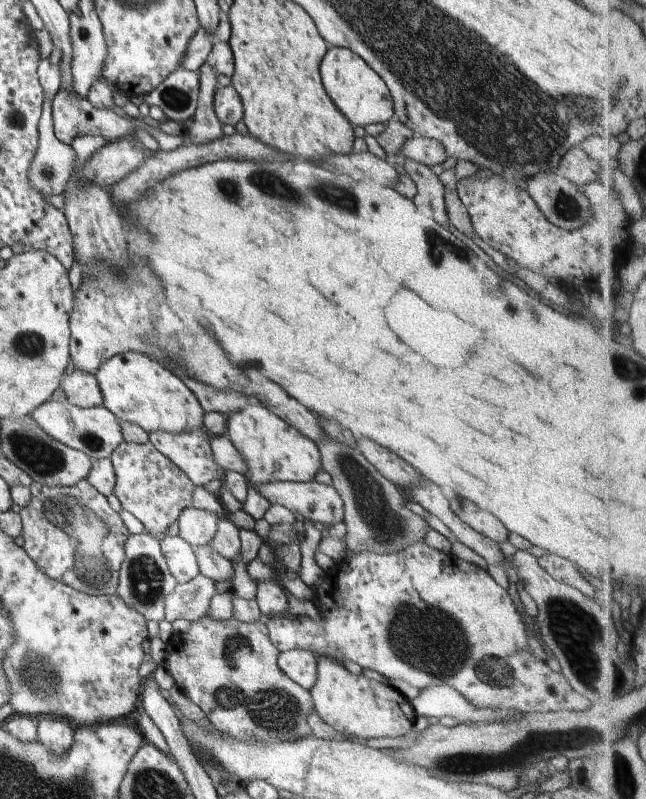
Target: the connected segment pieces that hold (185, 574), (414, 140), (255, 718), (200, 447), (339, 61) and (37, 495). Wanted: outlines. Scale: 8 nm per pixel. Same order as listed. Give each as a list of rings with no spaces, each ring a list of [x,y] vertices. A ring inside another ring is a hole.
[[[161,535],[159,537],[162,554],[168,570],[178,584],[187,583],[200,574],[195,548],[191,547],[180,535]]]
[[[416,134],[410,140],[406,140],[401,156],[429,167],[444,162],[447,157],[444,146],[438,140]]]
[[[206,615],[200,620],[190,621],[187,632],[174,635],[163,666],[174,678],[175,685],[201,708],[218,731],[244,742],[294,742],[313,735],[307,720],[315,711],[314,702],[311,692],[296,684],[278,666],[279,652],[270,640],[267,625],[261,621],[243,623],[230,617],[230,620],[220,622]]]
[[[205,430],[192,432],[154,431],[149,441],[154,448],[169,458],[195,485],[206,486],[212,480],[224,483],[226,471],[220,468],[212,456],[212,435]]]
[[[329,45],[320,63],[320,76],[328,96],[336,108],[350,121],[353,127],[367,126],[377,122],[386,123],[394,116],[393,98],[390,89],[377,72],[358,54],[349,48]]]
[[[88,479],[79,480],[67,488],[32,482],[29,489],[32,500],[28,506],[21,508],[19,513],[23,526],[23,548],[26,554],[36,562],[36,566],[50,578],[80,591],[80,594],[113,595],[116,593],[119,570],[125,557],[124,546],[130,534],[119,512],[110,507],[107,496],[100,494]]]

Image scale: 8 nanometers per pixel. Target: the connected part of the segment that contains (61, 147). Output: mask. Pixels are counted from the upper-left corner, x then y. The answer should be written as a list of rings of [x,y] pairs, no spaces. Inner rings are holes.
[[[46,98],[44,103],[44,112],[42,112],[42,120],[39,122],[39,142],[34,160],[28,168],[28,180],[30,184],[40,192],[40,194],[50,196],[62,194],[67,188],[70,174],[74,170],[74,162],[76,162],[76,152],[70,144],[60,142],[54,134],[53,114],[50,114],[50,106],[52,106],[52,99]]]

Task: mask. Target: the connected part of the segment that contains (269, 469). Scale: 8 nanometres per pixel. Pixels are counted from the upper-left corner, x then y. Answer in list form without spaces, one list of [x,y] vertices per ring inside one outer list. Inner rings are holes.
[[[258,406],[258,410],[252,412],[240,410],[225,417],[227,437],[238,450],[238,454],[244,458],[248,466],[248,472],[244,476],[254,488],[258,488],[260,484],[280,481],[314,481],[314,476],[322,468],[321,453],[317,444],[301,435],[299,430],[262,406]]]

